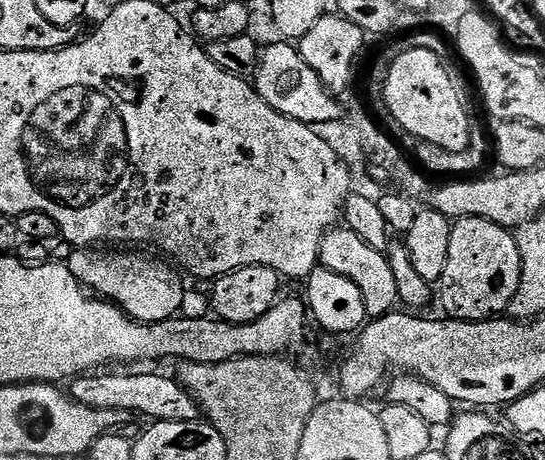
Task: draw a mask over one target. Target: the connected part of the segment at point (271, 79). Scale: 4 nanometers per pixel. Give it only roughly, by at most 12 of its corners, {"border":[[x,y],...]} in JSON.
{"border":[[278,40],[264,49],[255,91],[277,112],[323,128],[340,99]]}

